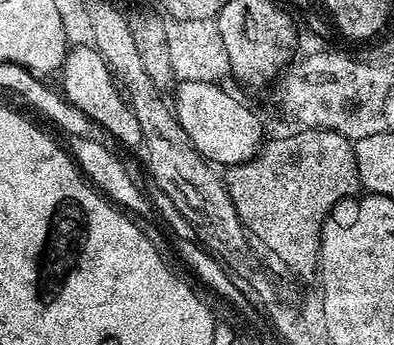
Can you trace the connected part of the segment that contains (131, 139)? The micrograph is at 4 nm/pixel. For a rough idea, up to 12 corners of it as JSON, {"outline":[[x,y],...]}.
{"outline":[[92,47],[62,61],[61,96],[116,135],[142,145],[140,123]]}

